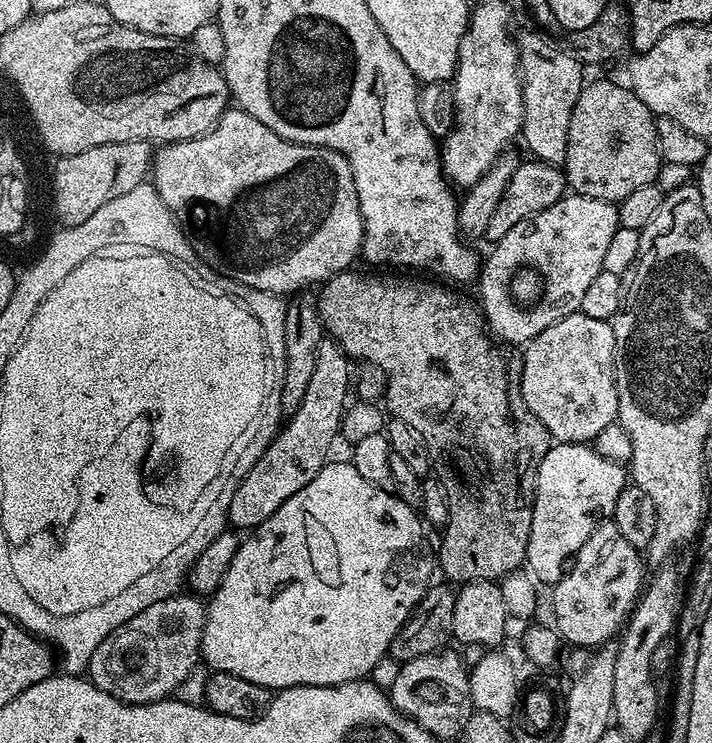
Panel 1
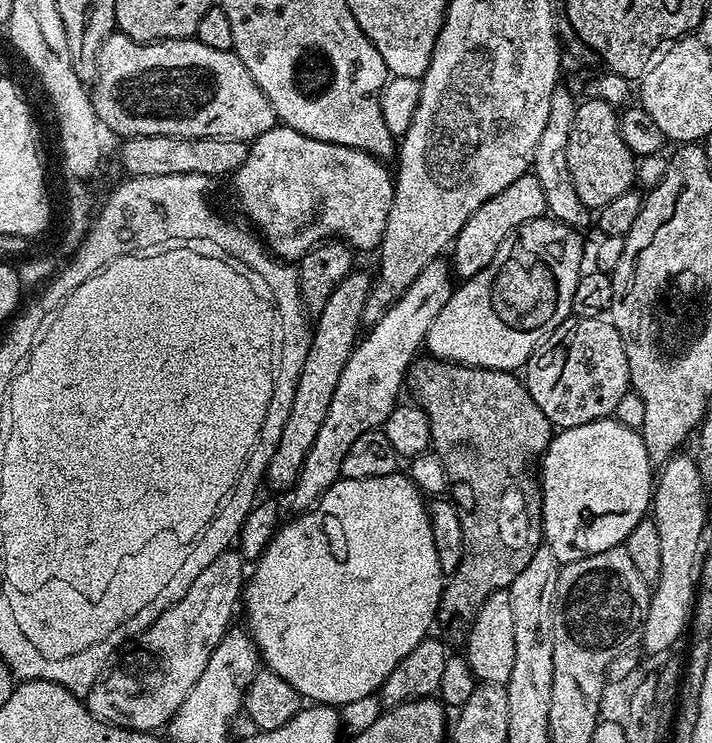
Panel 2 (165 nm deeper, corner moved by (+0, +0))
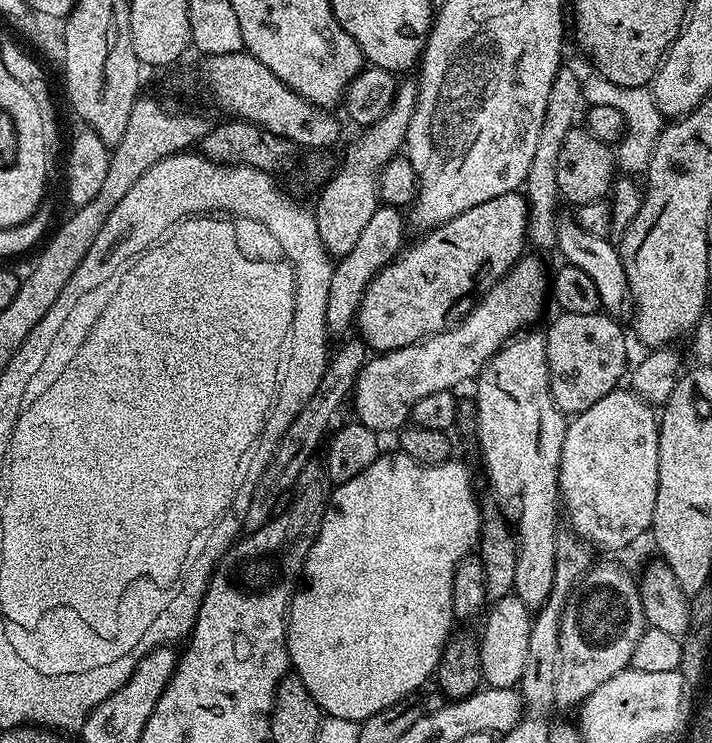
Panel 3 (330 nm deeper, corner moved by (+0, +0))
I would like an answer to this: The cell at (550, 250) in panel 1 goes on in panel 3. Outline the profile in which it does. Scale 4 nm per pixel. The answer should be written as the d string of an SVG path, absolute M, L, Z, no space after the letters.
M525 254L512 265L512 269L493 284L487 292L479 297L480 301L472 308L472 313L461 324L453 323L447 330L432 333L410 346L396 348L393 352L381 352L373 355L358 374L355 389L350 397L350 404L356 407L355 419L365 424L377 434L395 433L409 423L412 407L418 398L426 398L426 394L434 394L438 390L456 390L459 384L475 381L484 368L484 363L508 343L513 336L531 329L532 324L544 312L544 299L550 296L550 272L544 269L540 260L531 254Z

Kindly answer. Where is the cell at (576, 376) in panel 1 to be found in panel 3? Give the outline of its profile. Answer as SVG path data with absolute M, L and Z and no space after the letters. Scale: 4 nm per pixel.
M603 311L594 314L557 315L557 320L546 328L546 358L548 359L548 385L557 408L565 414L575 414L590 410L594 402L606 398L606 394L621 387L620 379L625 379L629 371L628 344L624 341L624 332L620 329L621 321L605 314Z

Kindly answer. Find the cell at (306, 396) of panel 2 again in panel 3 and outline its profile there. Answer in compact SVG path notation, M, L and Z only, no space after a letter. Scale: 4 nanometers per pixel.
M377 206L370 223L362 230L358 242L351 248L350 254L335 261L330 278L330 294L326 298L326 326L329 333L344 332L355 325L356 315L364 297L366 286L376 277L376 273L391 264L405 247L404 215L399 208Z

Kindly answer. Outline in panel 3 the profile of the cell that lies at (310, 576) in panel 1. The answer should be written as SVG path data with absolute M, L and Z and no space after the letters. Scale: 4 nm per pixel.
M399 450L393 452L385 451L381 456L374 461L370 466L366 466L366 470L362 470L362 474L358 474L358 478L350 478L350 482L345 484L335 485L332 489L332 499L324 512L324 521L318 530L318 538L314 542L314 546L310 546L310 554L304 563L302 573L302 587L297 591L292 598L292 607L290 609L290 623L288 626L288 659L291 667L294 669L294 674L306 686L306 690L310 690L310 694L314 698L314 702L318 702L321 713L324 716L333 716L334 718L350 718L351 720L359 720L361 722L368 720L374 714L378 714L382 710L386 710L392 704L399 704L407 701L411 692L416 692L423 686L427 680L433 679L436 667L440 665L440 655L444 653L444 644L449 636L453 635L454 617L452 615L452 595L454 594L454 570L456 564L464 556L469 555L473 551L474 545L480 538L480 526L482 523L482 511L480 512L480 504L476 501L476 492L472 489L472 476L468 473L468 468L464 464L459 464L459 459L453 458L445 462L445 464L419 464L414 462L414 458L410 458Z

